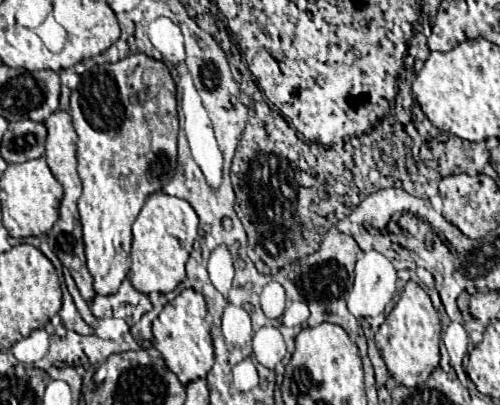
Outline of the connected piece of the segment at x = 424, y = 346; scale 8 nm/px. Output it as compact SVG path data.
M407 281L397 305L379 327L375 335L375 343L377 343L377 349L381 351L381 357L389 373L399 385L415 387L419 383L425 383L433 373L433 369L439 365L441 323L439 323L437 311L431 305L429 295L417 283Z

